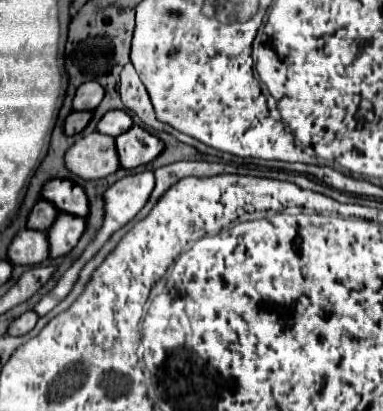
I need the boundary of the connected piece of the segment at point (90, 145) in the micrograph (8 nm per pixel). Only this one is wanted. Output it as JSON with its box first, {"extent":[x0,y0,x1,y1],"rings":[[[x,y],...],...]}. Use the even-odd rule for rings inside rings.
{"extent":[66,131,120,179],"rings":[[[94,131],[78,139],[66,153],[66,167],[82,179],[108,177],[120,169],[114,137]]]}

